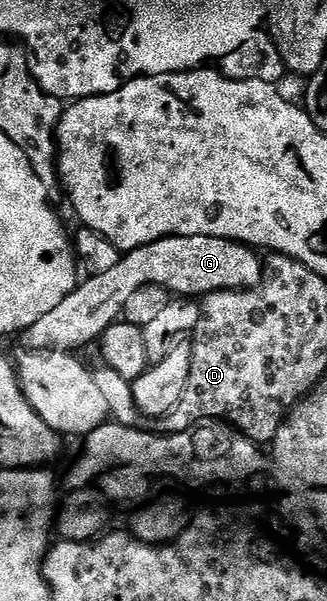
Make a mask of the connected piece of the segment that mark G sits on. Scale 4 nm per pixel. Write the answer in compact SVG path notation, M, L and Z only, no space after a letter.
M162 236L119 255L111 269L95 271L81 281L48 314L22 329L20 339L35 351L78 350L81 344L101 337L108 325L119 319L130 295L145 284L156 284L167 293L198 298L221 288L251 288L262 280L264 264L253 247L215 236Z

